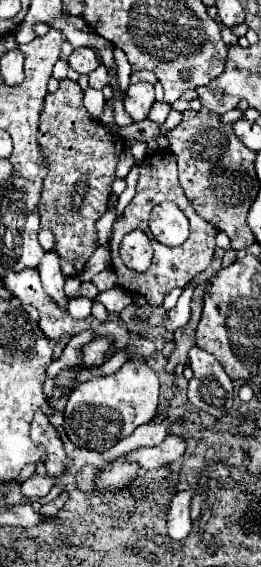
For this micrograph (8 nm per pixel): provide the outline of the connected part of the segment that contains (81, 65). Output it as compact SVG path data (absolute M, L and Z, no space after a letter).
M75 48L69 56L69 68L73 68L79 74L91 74L99 64L101 62L91 48Z

